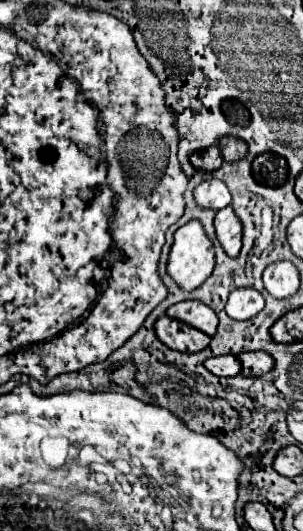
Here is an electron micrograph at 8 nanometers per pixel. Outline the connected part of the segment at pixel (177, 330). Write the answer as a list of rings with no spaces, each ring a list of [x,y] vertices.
[[[166,314],[160,316],[154,324],[156,336],[172,350],[178,352],[200,352],[210,344],[210,336],[188,326],[186,322],[172,320]]]

